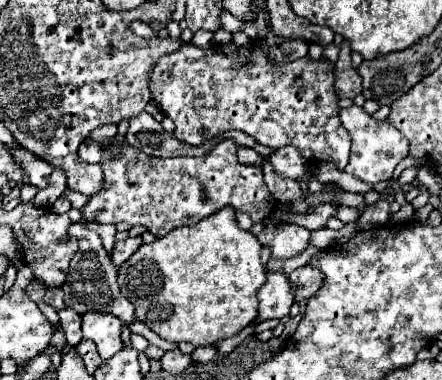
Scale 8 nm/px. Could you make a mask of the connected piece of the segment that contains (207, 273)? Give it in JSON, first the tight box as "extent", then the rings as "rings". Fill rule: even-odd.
{"extent":[118,207,266,345],"rings":[[[224,207],[224,209],[220,209],[220,211],[216,211],[214,215],[210,215],[210,217],[206,217],[206,219],[202,219],[202,221],[198,221],[196,225],[192,225],[192,227],[176,227],[176,229],[172,229],[168,235],[164,235],[164,237],[160,237],[160,239],[156,239],[156,241],[152,241],[152,243],[148,243],[148,245],[142,245],[120,269],[118,269],[118,283],[120,283],[120,289],[122,289],[122,295],[124,297],[128,297],[130,301],[132,301],[132,305],[136,307],[136,317],[142,321],[142,323],[146,323],[154,333],[158,333],[162,339],[166,339],[166,341],[174,341],[174,343],[180,343],[180,341],[188,341],[188,343],[192,343],[192,345],[212,345],[212,343],[216,343],[216,341],[220,341],[220,339],[226,339],[226,337],[232,337],[232,335],[236,335],[238,331],[242,331],[248,323],[252,323],[254,319],[256,319],[256,315],[258,315],[258,289],[264,285],[264,281],[266,281],[266,267],[264,267],[264,263],[262,263],[262,259],[260,259],[260,253],[262,253],[262,243],[256,239],[256,235],[254,233],[250,233],[250,231],[246,231],[246,229],[242,229],[240,225],[238,225],[238,221],[236,221],[236,209],[234,207]]]}

